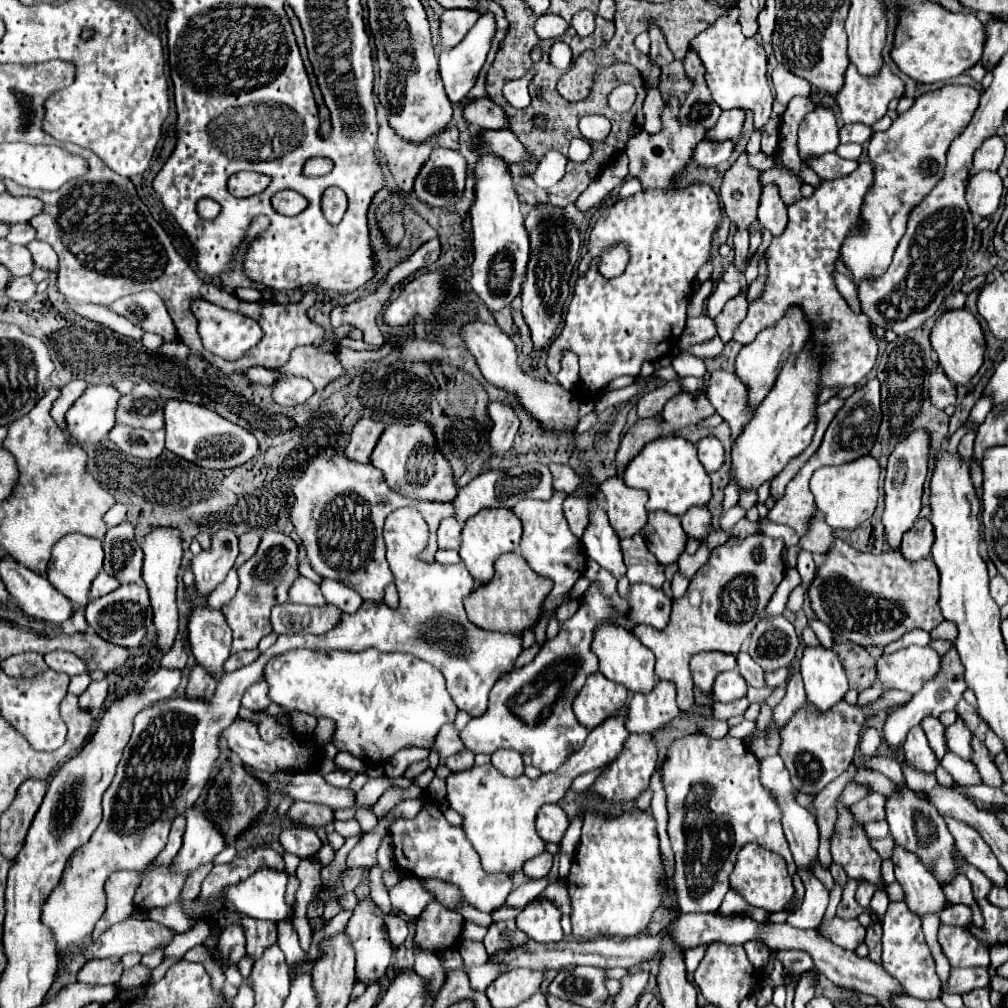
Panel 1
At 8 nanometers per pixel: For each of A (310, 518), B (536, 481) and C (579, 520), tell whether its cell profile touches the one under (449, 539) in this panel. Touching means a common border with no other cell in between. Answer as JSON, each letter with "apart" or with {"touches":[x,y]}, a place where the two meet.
{"A":{"touches":[438,526]},"B":{"touches":[459,521]},"C":"apart"}

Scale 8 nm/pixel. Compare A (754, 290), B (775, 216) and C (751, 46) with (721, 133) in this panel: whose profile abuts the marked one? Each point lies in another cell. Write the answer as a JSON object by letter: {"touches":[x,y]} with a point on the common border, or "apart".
{"A":"apart","B":"apart","C":{"touches":[735,108]}}

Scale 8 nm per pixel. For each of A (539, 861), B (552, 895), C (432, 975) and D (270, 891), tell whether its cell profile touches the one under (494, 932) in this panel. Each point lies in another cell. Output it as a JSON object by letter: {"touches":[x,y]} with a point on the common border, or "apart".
{"A":"apart","B":"apart","C":"apart","D":"apart"}

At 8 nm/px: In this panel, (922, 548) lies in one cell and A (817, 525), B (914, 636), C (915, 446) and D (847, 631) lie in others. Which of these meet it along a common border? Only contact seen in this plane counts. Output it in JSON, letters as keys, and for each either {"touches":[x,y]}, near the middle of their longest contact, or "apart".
{"A":"apart","B":"apart","C":{"touches":[906,532]},"D":{"touches":[909,561]}}

